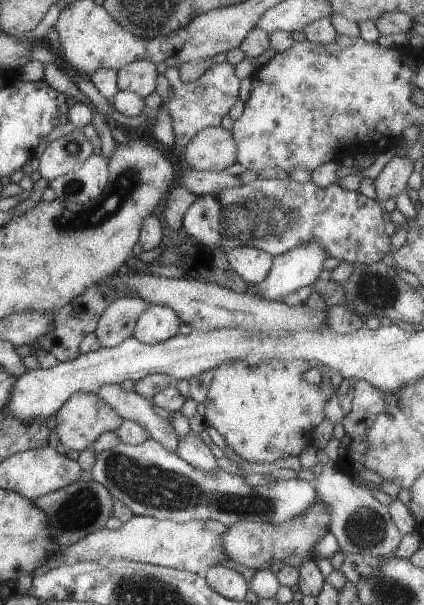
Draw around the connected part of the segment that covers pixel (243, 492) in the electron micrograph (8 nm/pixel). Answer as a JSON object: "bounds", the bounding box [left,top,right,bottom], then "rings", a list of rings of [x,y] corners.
{"bounds":[91,438,319,527],"rings":[[[153,438],[134,446],[121,442],[97,454],[91,477],[106,487],[113,498],[123,502],[134,516],[178,522],[217,520],[227,527],[238,521],[283,523],[305,513],[319,498],[313,482],[300,478],[251,487],[244,476],[223,469],[205,473],[189,465],[175,451],[167,451]]]}

